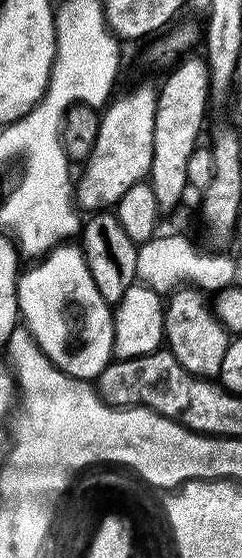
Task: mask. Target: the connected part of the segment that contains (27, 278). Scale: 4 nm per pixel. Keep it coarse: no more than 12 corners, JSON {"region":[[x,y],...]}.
{"region":[[76,243],[19,274],[23,328],[61,373],[114,359],[113,310]]}

